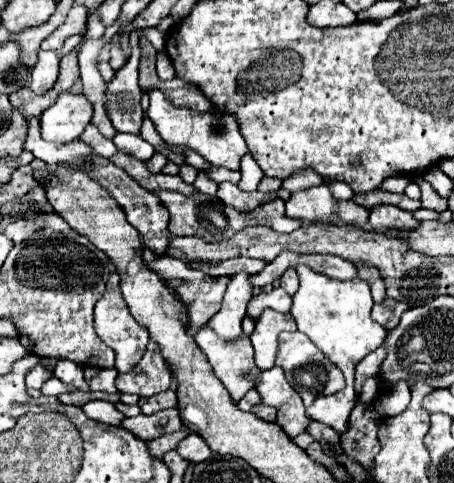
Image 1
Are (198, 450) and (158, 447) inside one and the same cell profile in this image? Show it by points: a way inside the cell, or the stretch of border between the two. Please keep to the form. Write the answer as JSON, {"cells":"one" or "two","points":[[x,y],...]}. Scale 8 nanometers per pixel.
{"cells":"two","points":[[175,450],[177,448],[177,445],[184,438],[186,438],[186,436],[188,436],[190,432]]}

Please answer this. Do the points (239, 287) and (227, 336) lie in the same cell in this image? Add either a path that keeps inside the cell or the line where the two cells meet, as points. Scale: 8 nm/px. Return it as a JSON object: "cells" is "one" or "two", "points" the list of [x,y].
{"cells":"one","points":[[237,312]]}

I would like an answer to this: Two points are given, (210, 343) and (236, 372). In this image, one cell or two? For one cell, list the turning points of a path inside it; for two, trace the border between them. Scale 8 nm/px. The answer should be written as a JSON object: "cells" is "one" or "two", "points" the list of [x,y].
{"cells":"one","points":[[225,359]]}

